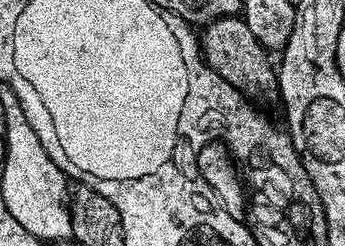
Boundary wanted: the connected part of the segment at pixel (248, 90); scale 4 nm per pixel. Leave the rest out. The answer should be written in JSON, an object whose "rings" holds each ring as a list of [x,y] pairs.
{"rings":[[[224,16],[218,20],[211,21],[204,25],[199,36],[199,50],[209,68],[215,74],[221,76],[222,80],[232,85],[244,97],[250,96],[250,101],[269,100],[278,95],[277,90],[277,69],[274,61],[269,61],[270,53],[247,30],[247,22],[240,16]]]}

